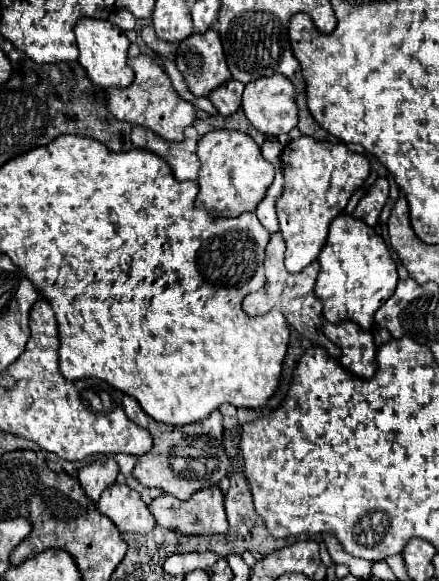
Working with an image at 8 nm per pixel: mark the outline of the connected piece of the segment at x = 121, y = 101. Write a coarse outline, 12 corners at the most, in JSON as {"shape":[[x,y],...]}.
{"shape":[[149,55],[129,59],[135,81],[107,89],[115,119],[181,141],[197,109]]}

